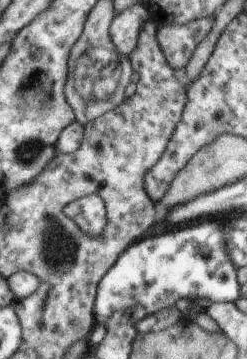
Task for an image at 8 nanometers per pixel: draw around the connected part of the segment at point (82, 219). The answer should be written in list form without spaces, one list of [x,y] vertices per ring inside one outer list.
[[[90,194],[72,202],[66,207],[66,213],[74,219],[84,231],[99,238],[107,226],[107,207],[101,195]]]

